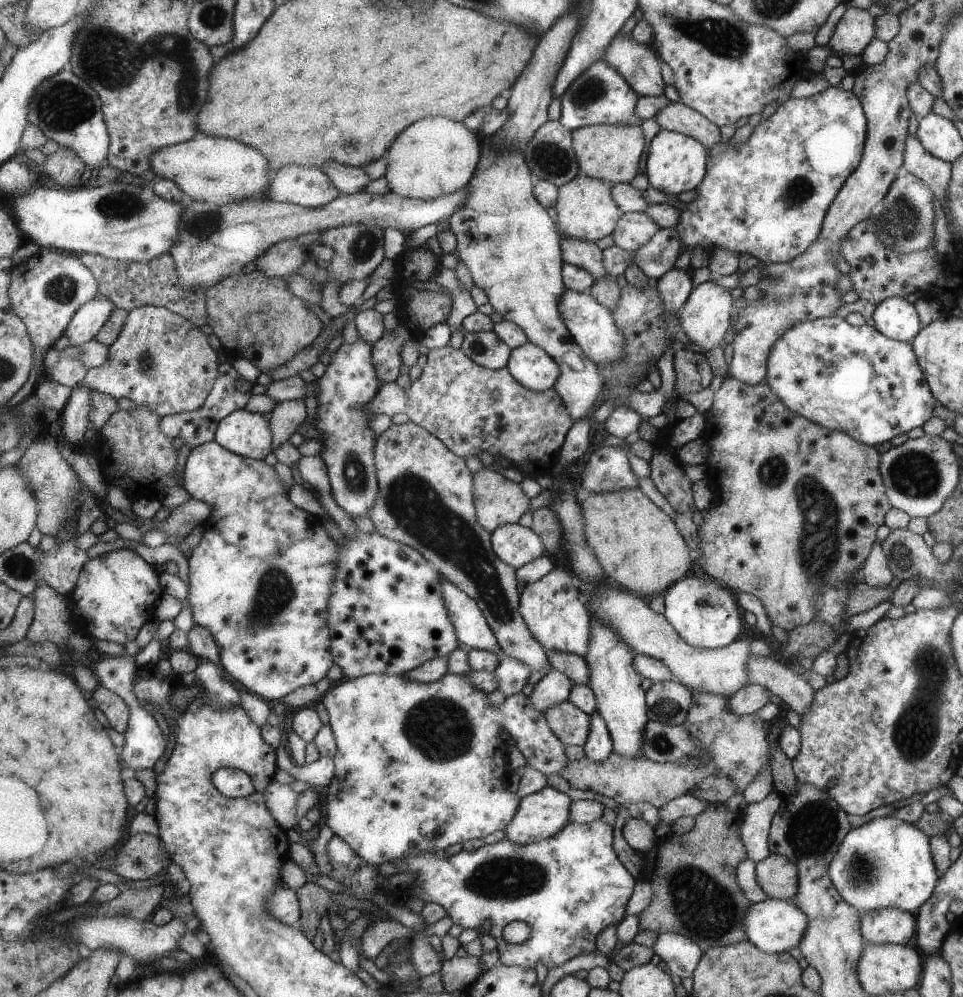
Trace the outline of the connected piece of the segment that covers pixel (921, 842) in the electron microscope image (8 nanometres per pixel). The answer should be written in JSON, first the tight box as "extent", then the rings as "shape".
{"extent":[828,816,940,914],"shape":[[[890,816],[876,817],[853,826],[844,836],[835,858],[828,864],[828,875],[841,898],[858,908],[861,913],[878,908],[895,907],[915,914],[915,910],[934,892],[934,886],[940,877],[932,860],[932,854],[929,854],[929,845],[929,837],[921,832],[916,824]]]}

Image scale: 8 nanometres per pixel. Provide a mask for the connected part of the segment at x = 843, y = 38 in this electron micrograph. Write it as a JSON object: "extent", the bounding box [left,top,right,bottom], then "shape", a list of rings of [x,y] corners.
{"extent":[827,8,875,56],"shape":[[[846,8],[827,42],[829,52],[859,56],[875,38],[874,20],[866,9]]]}

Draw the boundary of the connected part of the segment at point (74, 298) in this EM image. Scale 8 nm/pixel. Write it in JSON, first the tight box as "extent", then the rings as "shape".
{"extent":[9,251,100,360],"shape":[[[39,251],[26,259],[25,263],[13,266],[9,292],[13,308],[29,330],[33,352],[39,353],[43,360],[45,352],[65,335],[79,308],[94,299],[100,290],[97,277],[78,256]]]}

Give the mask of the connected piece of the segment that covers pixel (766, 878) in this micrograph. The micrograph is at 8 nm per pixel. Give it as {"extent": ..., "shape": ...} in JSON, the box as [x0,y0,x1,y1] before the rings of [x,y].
{"extent":[754,853,797,900],"shape":[[[769,853],[754,866],[761,890],[772,899],[791,900],[797,890],[795,865],[783,855]]]}

